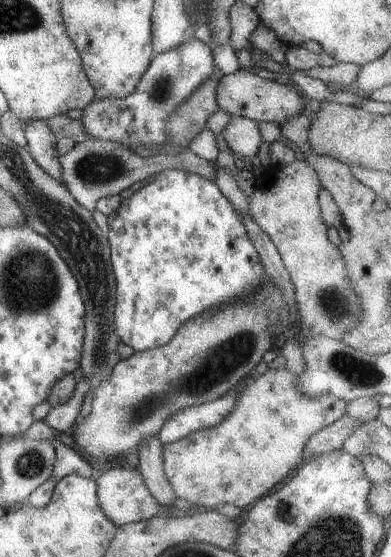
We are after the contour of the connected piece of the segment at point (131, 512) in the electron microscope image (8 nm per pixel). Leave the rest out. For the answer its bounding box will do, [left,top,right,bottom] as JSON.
[94,465,161,526]

